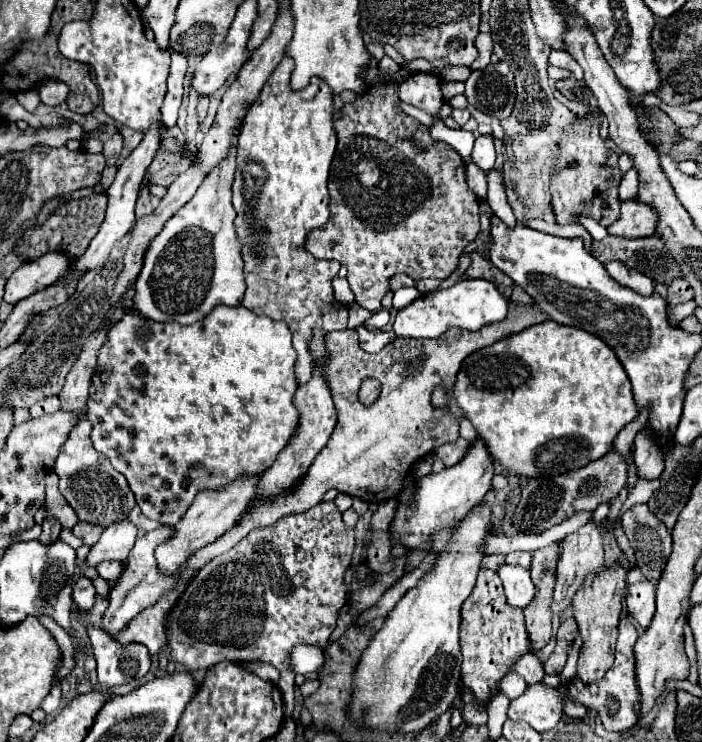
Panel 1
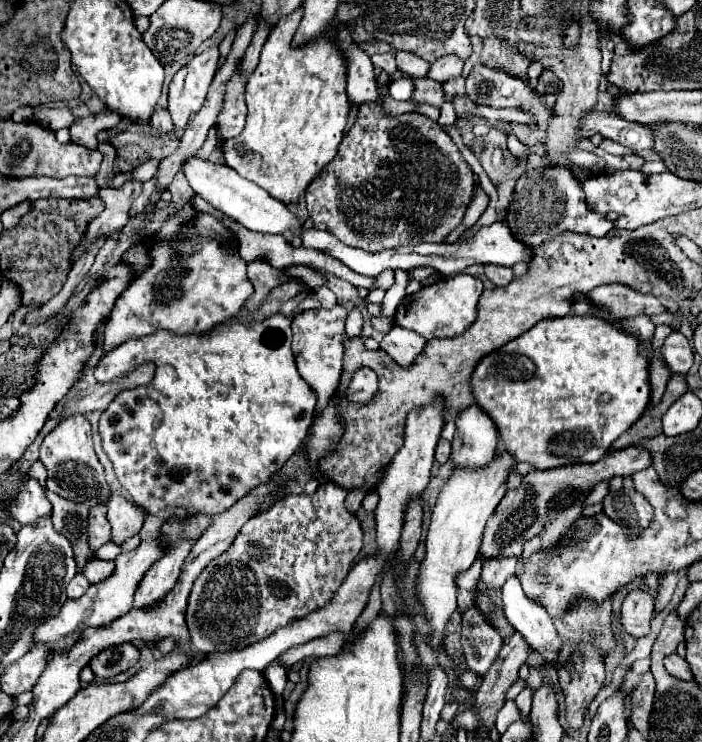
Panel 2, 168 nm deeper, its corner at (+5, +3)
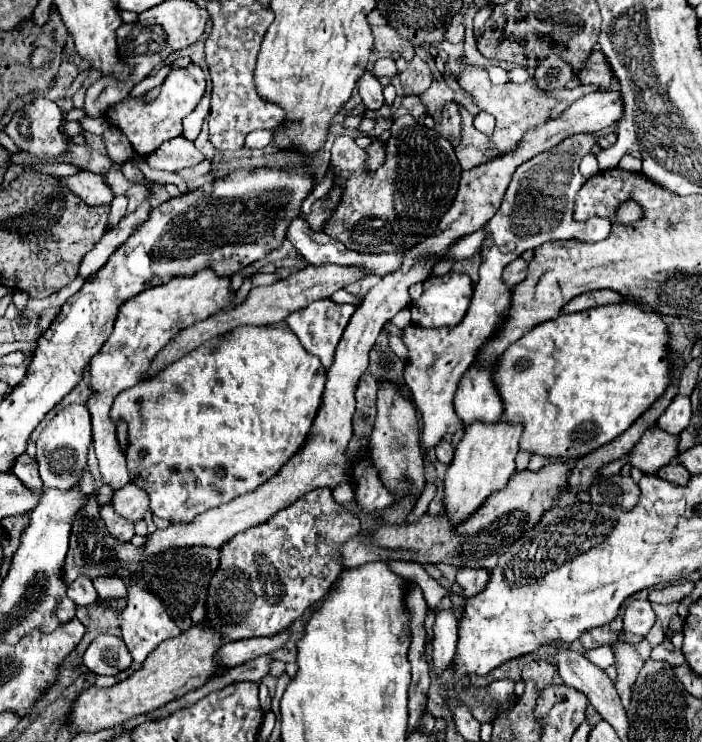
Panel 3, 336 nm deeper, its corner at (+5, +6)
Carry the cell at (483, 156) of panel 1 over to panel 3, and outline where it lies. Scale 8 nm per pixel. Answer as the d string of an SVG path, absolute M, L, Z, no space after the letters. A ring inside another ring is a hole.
M480 112L474 117L474 126L481 133L485 133L485 135L491 137L495 129L495 119L492 115L485 115L485 112Z

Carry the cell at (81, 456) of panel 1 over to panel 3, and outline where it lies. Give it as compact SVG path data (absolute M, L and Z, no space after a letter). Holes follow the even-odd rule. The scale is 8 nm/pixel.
M65 405L39 433L37 437L37 463L41 481L45 487L55 487L61 491L71 489L83 475L87 463L87 449L91 445L91 417L85 405Z

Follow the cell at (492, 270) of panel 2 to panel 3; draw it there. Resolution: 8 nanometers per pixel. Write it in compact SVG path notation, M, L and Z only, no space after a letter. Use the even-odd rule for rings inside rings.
M521 257L515 259L515 261L511 261L511 263L505 267L505 271L503 271L503 279L505 279L505 283L507 283L509 287L521 283L525 277L527 277L527 261L523 261Z

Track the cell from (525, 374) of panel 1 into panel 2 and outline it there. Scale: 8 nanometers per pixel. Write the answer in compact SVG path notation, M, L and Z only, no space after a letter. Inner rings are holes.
M565 316L565 318L549 318L541 320L535 324L531 330L521 334L517 340L505 344L501 350L495 350L487 354L473 370L471 374L471 392L475 398L475 404L489 414L489 418L495 422L499 438L503 440L507 452L513 456L515 462L527 462L537 470L549 470L557 466L567 466L567 464L577 464L577 462L597 462L601 460L611 444L637 420L641 418L645 406L649 404L649 364L645 360L645 354L639 352L637 340L623 330L607 324L605 320L597 320L595 316Z

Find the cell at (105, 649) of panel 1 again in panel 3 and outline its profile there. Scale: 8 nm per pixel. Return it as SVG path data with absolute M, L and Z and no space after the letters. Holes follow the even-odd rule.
M99 635L91 641L83 655L83 663L97 675L117 675L131 665L131 653L115 635Z

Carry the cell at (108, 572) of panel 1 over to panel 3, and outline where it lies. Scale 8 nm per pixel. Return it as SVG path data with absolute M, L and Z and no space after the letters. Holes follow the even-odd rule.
M97 577L93 585L99 593L99 599L113 601L113 599L127 599L127 587L119 577Z

